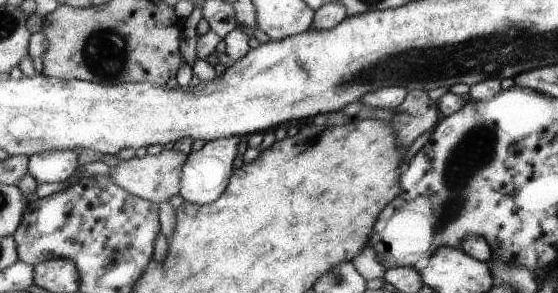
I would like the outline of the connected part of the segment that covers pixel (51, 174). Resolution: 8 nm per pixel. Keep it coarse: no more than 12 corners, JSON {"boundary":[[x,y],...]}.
{"boundary":[[77,150],[29,157],[38,183],[60,184],[78,166]]}

